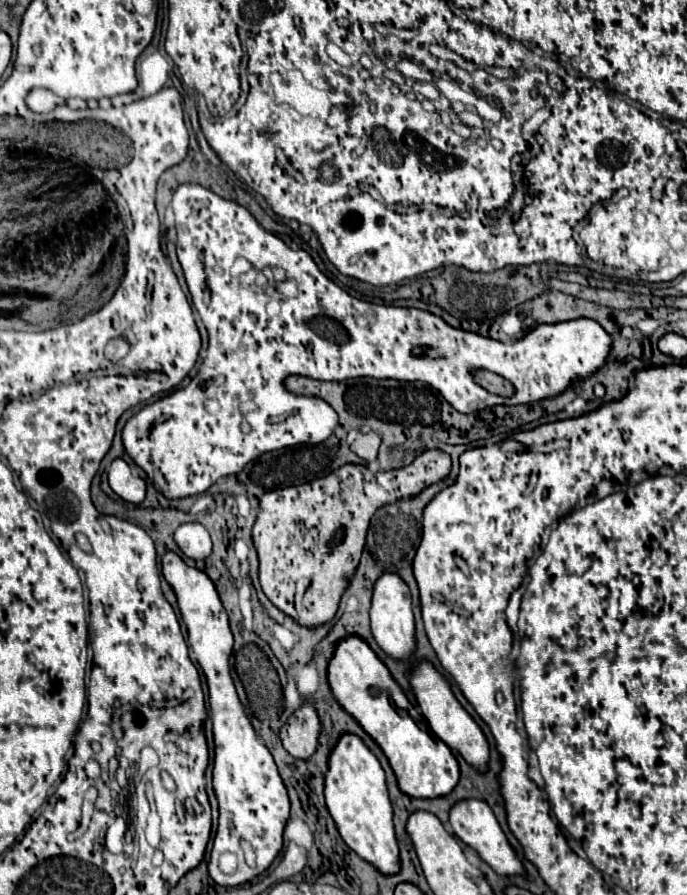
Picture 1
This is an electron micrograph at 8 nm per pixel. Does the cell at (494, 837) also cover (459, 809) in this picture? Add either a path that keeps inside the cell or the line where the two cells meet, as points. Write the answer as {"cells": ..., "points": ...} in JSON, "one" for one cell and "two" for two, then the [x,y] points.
{"cells":"one","points":[[489,831]]}

